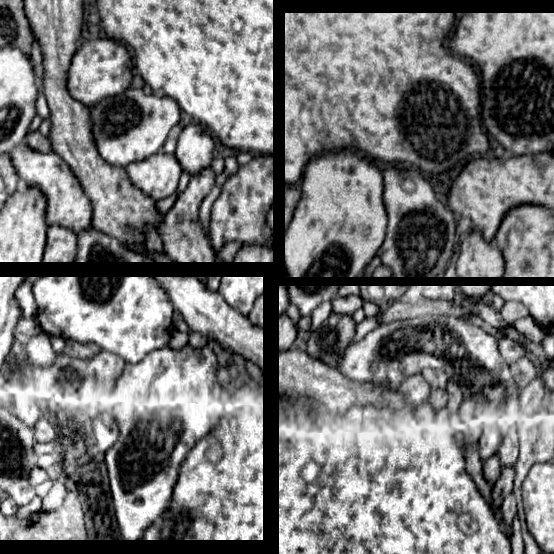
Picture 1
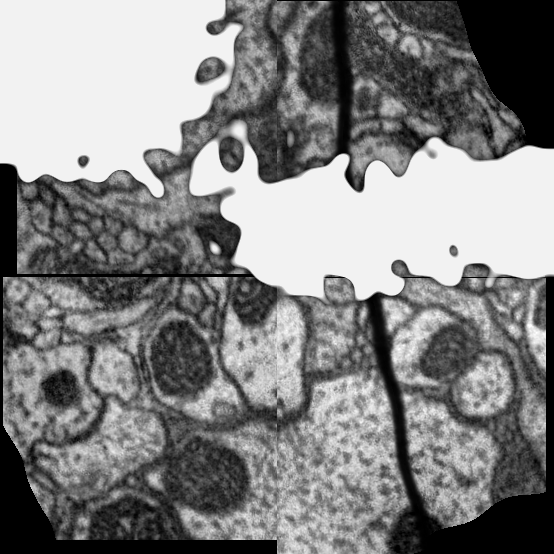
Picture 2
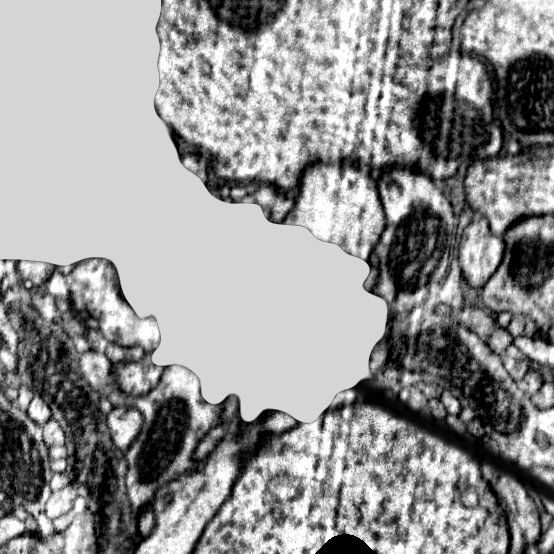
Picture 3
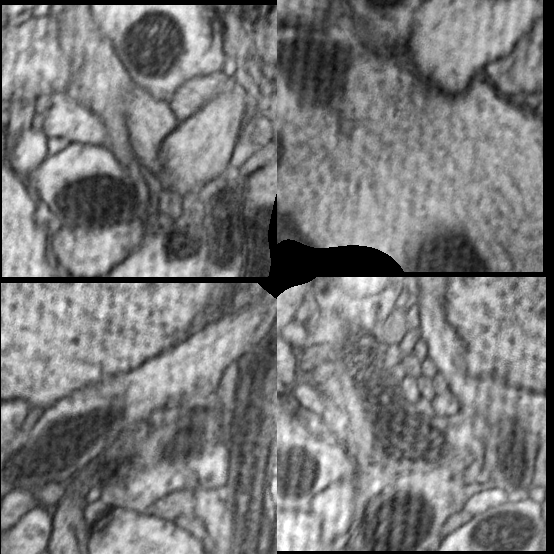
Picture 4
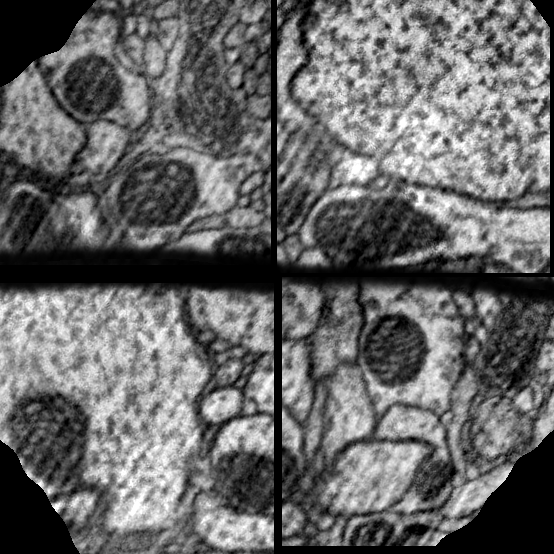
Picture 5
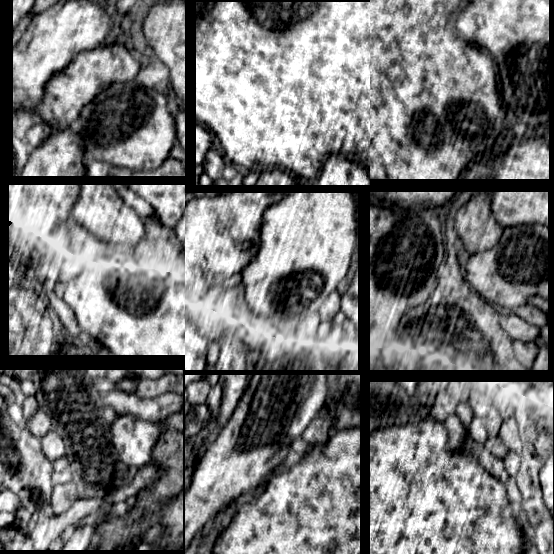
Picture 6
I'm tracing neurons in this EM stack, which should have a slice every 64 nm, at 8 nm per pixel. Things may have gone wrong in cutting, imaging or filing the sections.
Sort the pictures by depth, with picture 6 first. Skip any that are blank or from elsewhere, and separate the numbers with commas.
6, 5, 4, 3, 2, 1

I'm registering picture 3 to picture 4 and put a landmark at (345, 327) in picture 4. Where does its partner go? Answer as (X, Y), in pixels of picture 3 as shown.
(534, 430)

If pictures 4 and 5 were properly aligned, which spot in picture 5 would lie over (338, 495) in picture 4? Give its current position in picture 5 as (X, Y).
(120, 133)

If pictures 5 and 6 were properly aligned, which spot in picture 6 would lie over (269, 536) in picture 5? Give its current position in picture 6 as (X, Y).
(67, 99)

